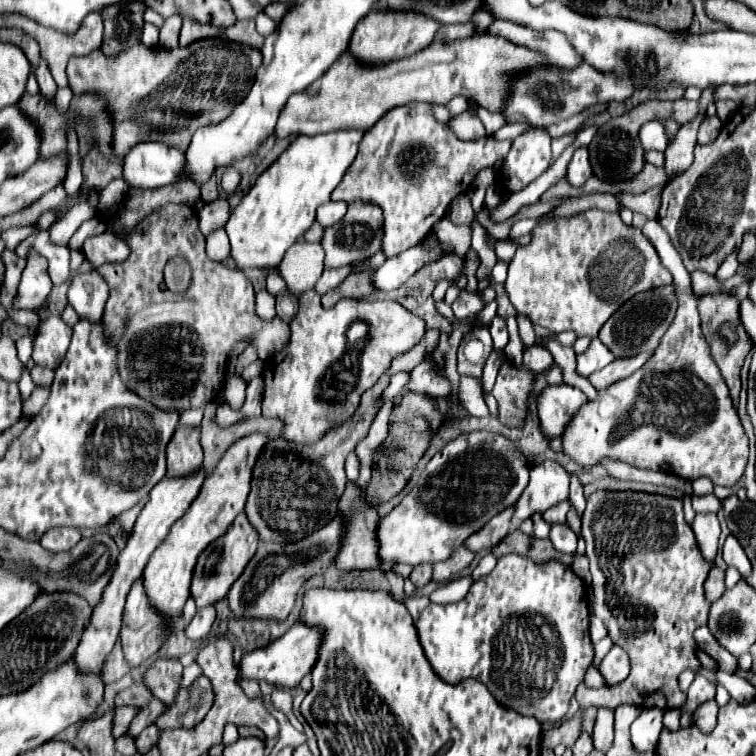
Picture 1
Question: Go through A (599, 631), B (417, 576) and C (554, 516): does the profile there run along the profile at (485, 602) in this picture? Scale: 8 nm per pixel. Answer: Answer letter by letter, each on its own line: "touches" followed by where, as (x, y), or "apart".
A: touches (588, 630)
B: apart
C: apart

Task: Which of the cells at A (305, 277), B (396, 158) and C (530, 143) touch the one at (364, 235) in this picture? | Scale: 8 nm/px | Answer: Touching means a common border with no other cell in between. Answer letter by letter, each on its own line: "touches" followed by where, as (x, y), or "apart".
A: touches (323, 254)
B: touches (382, 214)
C: apart

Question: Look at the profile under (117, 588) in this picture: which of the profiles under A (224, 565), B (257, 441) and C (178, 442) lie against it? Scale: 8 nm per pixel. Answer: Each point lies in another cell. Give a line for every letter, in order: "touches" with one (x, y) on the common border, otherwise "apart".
A: apart
B: touches (171, 526)
C: touches (183, 476)

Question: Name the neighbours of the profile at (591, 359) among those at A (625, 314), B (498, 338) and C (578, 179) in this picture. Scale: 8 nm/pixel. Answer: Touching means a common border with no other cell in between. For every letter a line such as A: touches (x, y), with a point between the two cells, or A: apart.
A: touches (606, 347)
B: apart
C: apart

